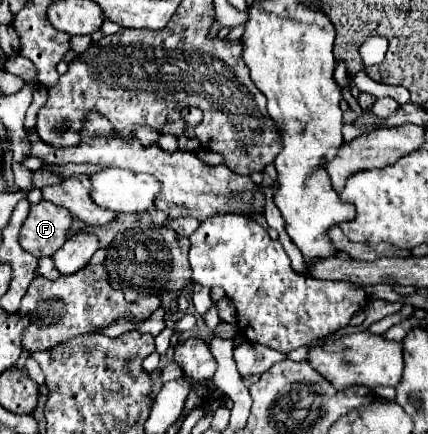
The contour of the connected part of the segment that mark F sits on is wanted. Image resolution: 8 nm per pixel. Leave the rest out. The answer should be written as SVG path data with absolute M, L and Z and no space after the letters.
M47 200L31 204L29 216L21 224L19 244L35 258L51 256L67 240L67 232L73 224L73 216L63 206L55 206Z

